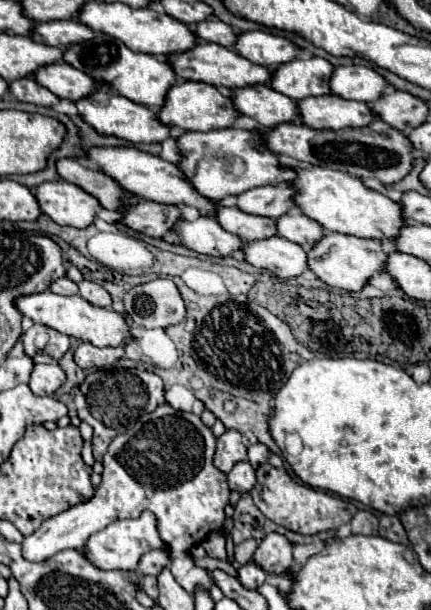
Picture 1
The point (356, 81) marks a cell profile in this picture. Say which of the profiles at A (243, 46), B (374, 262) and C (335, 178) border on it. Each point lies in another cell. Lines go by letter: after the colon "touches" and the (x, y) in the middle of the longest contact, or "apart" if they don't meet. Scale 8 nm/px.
A: apart
B: apart
C: apart

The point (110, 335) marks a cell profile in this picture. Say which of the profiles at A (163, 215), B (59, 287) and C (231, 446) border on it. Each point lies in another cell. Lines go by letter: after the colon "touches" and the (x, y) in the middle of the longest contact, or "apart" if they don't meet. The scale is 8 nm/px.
A: apart
B: touches (62, 293)
C: apart

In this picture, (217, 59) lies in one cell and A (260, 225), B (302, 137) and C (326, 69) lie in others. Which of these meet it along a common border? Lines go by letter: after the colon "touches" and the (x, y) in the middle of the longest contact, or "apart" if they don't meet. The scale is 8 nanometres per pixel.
A: apart
B: apart
C: touches (271, 76)

